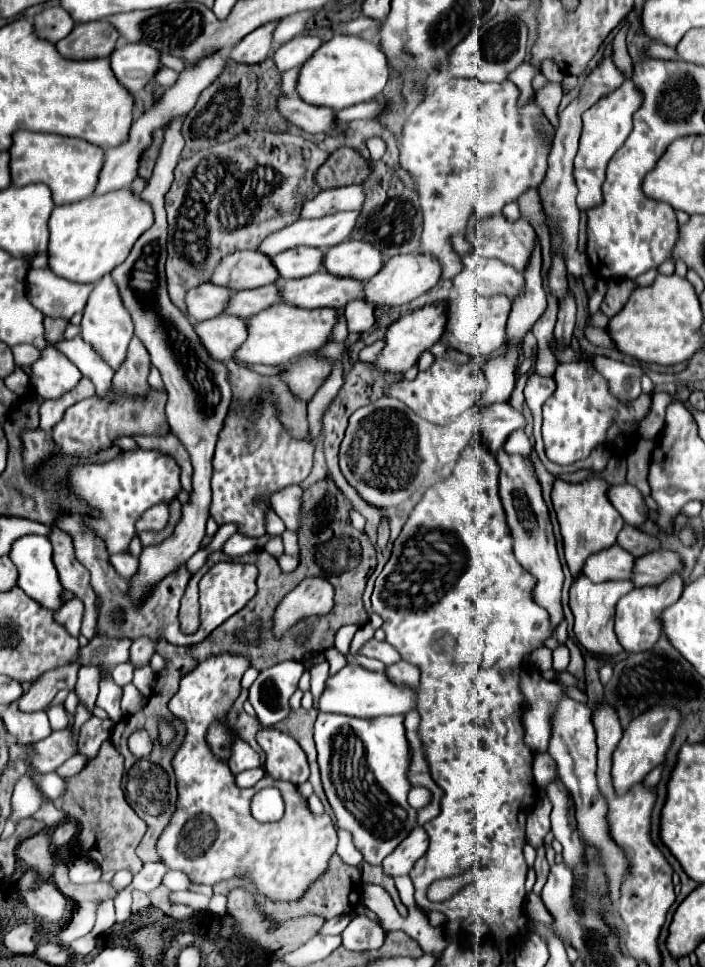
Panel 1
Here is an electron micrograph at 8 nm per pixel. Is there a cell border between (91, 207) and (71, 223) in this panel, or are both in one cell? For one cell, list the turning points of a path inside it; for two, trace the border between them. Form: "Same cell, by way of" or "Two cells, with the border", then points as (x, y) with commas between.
Same cell, by way of (83, 221)

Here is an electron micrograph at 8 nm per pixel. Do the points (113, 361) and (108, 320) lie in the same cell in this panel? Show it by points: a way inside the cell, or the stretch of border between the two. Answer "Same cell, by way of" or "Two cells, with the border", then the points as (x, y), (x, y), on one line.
Same cell, by way of (109, 353)

